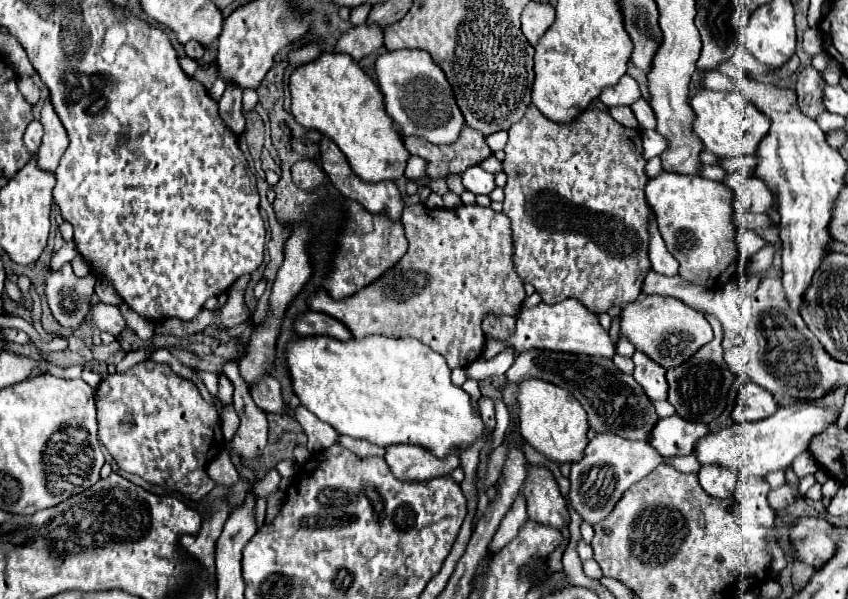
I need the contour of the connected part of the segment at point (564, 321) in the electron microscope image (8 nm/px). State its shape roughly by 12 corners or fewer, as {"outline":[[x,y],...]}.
{"outline":[[578,299],[522,309],[516,333],[486,339],[490,359],[514,347],[614,357],[598,315]]}

